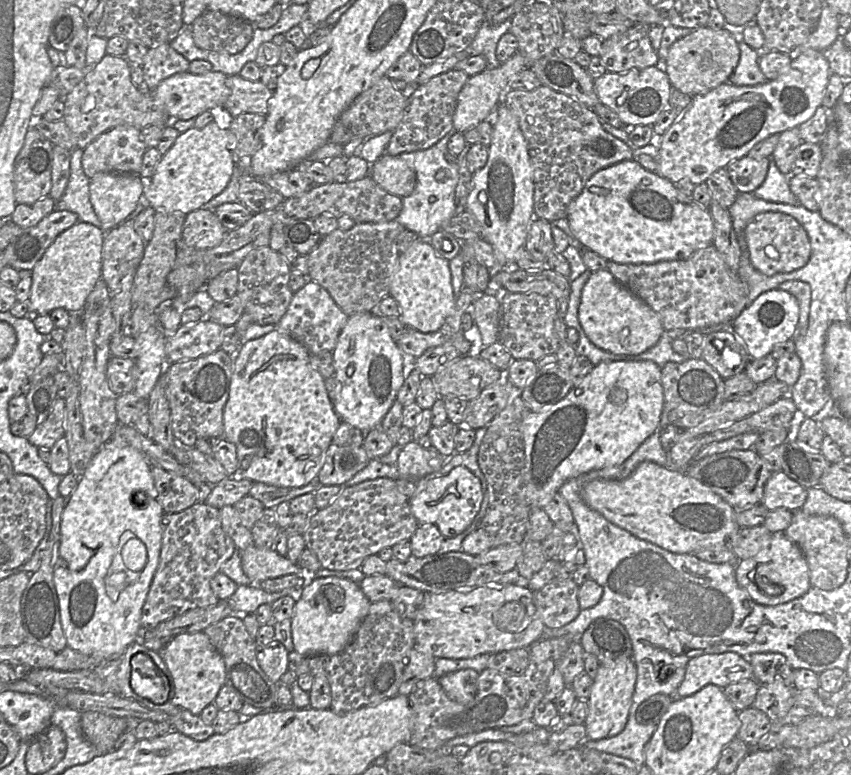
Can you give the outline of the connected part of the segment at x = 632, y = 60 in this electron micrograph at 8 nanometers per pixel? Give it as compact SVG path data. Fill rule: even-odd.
M635 24L626 32L603 41L600 57L607 72L656 66L659 57L648 37L649 28L645 24Z

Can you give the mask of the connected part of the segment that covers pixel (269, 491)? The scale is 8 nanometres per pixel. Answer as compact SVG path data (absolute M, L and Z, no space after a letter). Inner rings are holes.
M318 478L302 487L279 487L262 482L254 482L249 494L263 503L266 508L275 508L284 501L312 492L315 493L320 485Z

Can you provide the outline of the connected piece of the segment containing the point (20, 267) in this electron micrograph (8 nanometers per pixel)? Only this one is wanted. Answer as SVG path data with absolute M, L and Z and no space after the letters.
M54 210L36 226L19 228L18 234L4 250L8 266L18 271L31 271L57 236L78 221L73 212Z

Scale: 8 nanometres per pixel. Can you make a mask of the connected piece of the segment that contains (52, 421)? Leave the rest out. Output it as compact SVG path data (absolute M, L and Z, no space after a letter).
M56 399L47 420L37 426L33 434L28 437L32 445L51 449L64 436L65 407L65 399Z

